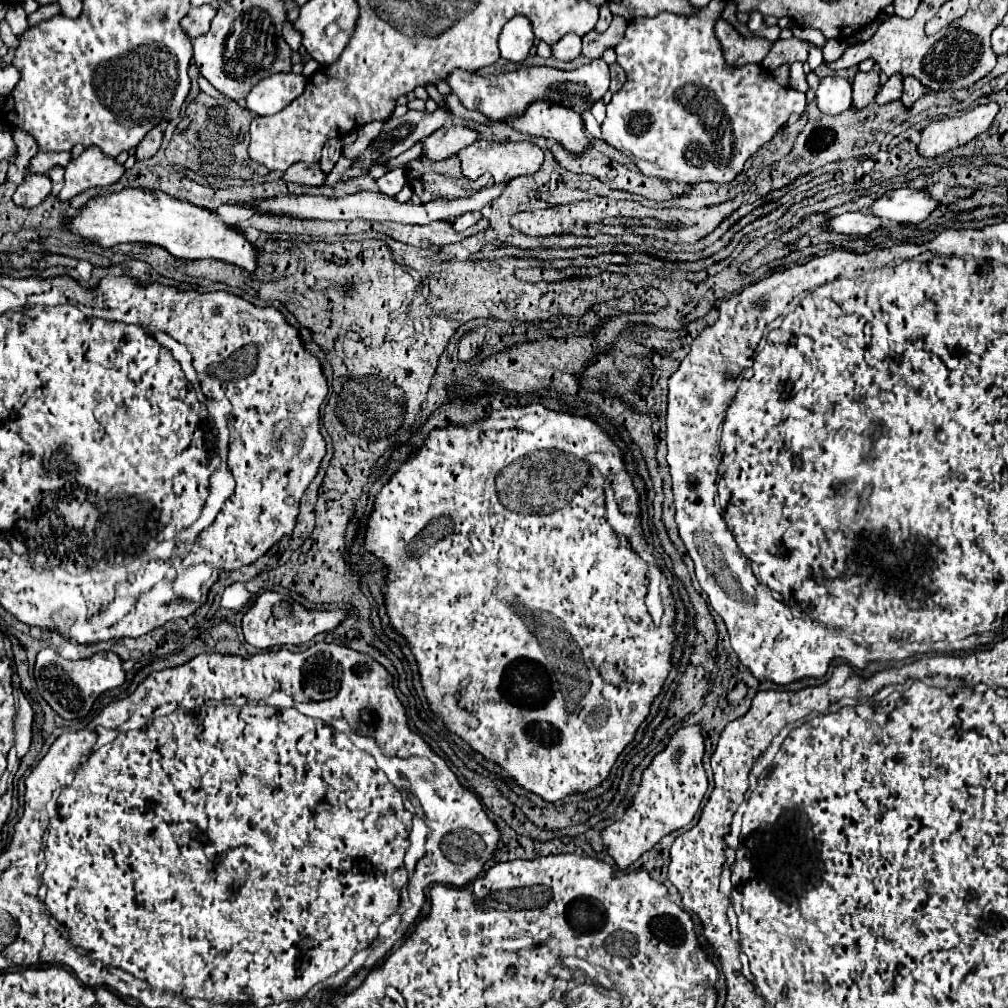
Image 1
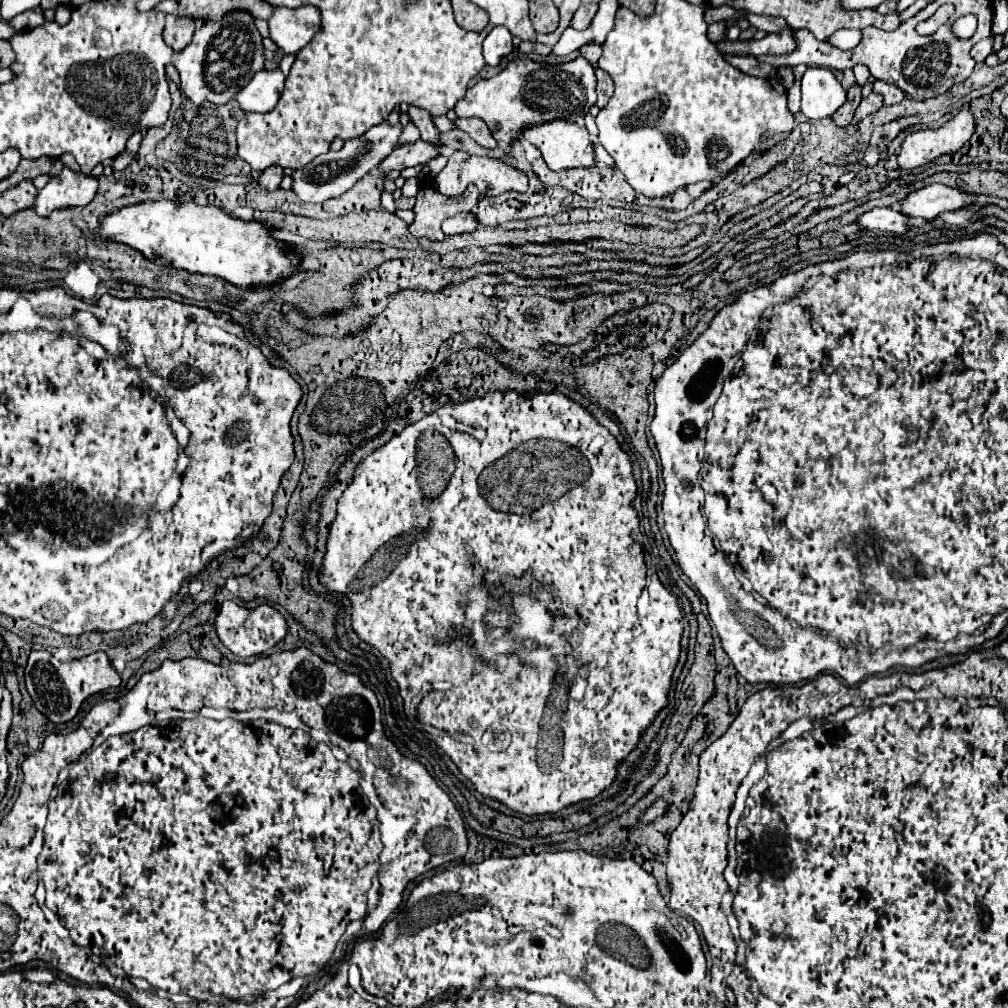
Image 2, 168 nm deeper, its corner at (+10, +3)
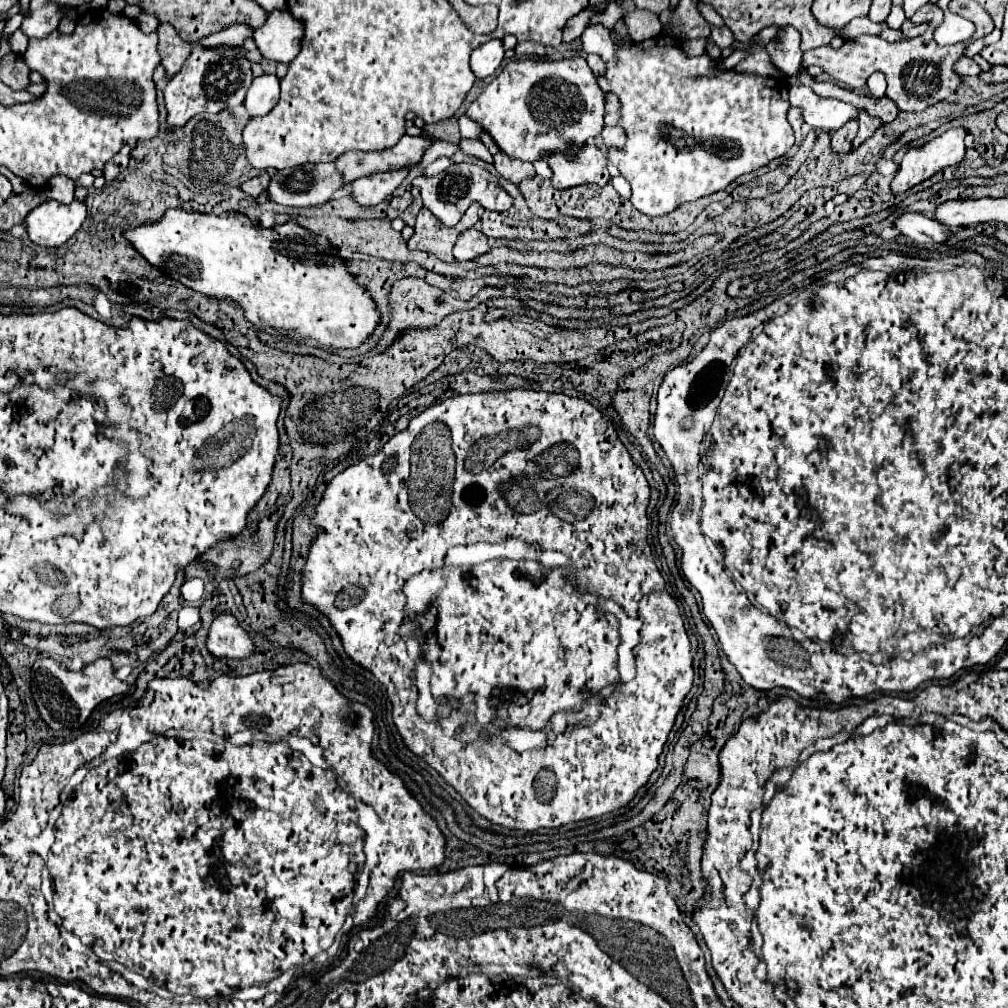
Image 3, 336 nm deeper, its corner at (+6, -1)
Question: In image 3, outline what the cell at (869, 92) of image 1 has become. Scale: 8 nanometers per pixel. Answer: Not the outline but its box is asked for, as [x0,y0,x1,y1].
[831,119,857,153]

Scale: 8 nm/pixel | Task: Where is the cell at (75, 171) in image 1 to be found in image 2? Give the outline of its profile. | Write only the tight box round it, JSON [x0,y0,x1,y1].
[35,165,99,217]

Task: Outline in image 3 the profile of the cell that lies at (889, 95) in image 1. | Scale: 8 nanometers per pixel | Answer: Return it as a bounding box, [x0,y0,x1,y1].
[853,113,881,149]

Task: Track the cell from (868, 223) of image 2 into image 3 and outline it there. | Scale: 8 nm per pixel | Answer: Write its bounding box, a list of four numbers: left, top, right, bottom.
[895,213,949,243]

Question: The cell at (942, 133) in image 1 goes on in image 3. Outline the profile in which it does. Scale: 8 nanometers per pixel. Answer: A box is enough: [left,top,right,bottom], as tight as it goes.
[891,129,965,195]

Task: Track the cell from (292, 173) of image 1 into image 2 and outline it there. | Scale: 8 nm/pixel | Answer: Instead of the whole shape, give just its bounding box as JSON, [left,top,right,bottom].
[259,165,283,189]

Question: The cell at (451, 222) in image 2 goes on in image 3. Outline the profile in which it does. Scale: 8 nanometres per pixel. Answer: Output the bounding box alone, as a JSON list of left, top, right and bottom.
[453,227,489,261]

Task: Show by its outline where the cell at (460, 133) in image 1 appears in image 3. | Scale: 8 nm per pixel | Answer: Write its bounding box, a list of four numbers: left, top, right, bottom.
[351,169,409,207]

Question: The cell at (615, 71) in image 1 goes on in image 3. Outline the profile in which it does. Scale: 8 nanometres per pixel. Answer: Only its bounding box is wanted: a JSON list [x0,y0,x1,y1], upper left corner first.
[605,93,621,125]

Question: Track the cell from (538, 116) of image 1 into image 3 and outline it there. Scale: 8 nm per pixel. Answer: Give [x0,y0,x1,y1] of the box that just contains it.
[547,145,609,189]

